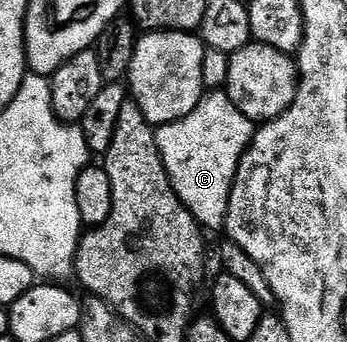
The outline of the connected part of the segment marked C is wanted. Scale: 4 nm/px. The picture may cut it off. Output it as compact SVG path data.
M226 91L208 92L186 118L156 128L157 147L171 186L204 230L222 230L226 226L227 200L241 159L247 154L256 132L256 122L233 105Z

